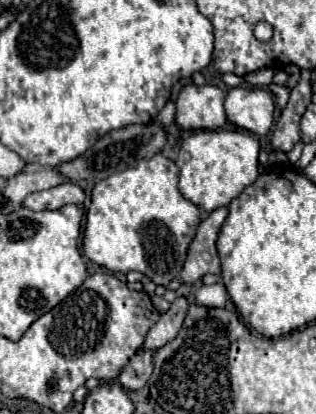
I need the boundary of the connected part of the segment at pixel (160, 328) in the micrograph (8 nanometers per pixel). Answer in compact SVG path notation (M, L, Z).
M186 295L174 299L174 303L170 305L170 309L168 309L168 311L158 319L158 323L148 331L146 341L144 341L142 347L146 347L146 349L160 349L160 347L166 345L168 341L172 341L172 339L178 335L178 331L180 331L180 327L182 327L182 323L184 323L188 305L190 305L190 301L188 301Z

